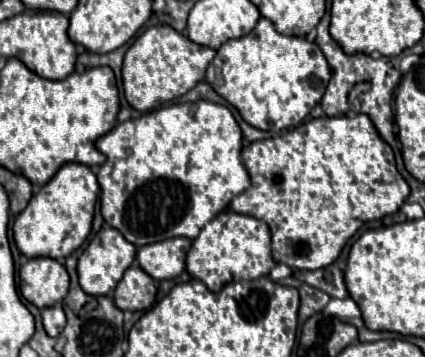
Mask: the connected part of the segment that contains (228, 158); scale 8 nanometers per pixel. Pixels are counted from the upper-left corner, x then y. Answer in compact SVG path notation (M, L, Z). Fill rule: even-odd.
M208 100L170 104L146 112L140 118L120 122L96 140L96 148L106 154L106 162L98 172L102 216L138 248L174 236L194 240L210 218L222 212L236 194L250 186L248 170L240 158L242 130L226 106Z

